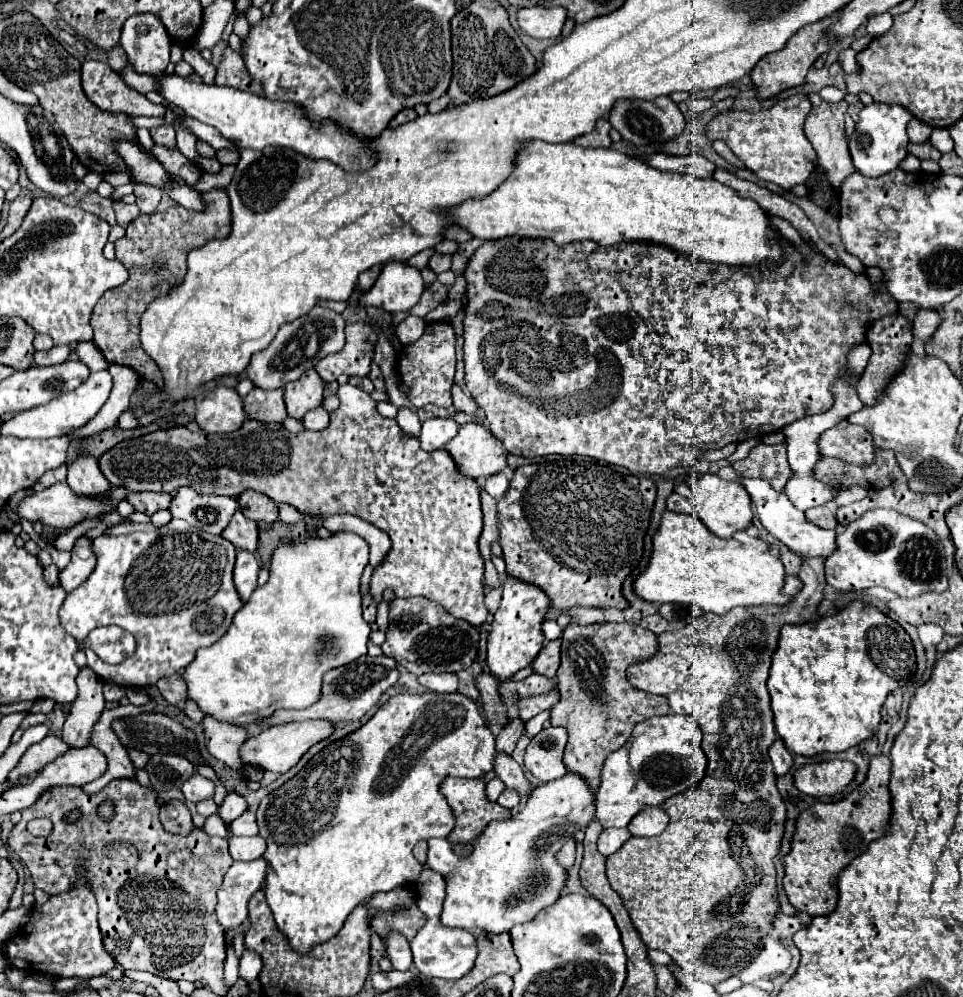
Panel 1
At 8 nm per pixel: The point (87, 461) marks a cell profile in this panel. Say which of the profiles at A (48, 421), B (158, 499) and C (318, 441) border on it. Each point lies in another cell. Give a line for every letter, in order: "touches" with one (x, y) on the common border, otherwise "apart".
A: apart
B: apart
C: touches (103, 473)

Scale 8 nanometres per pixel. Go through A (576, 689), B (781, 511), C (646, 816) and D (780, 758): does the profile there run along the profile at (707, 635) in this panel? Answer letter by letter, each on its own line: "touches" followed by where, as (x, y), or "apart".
A: touches (639, 662)
B: touches (814, 557)
C: touches (663, 830)
D: touches (770, 759)

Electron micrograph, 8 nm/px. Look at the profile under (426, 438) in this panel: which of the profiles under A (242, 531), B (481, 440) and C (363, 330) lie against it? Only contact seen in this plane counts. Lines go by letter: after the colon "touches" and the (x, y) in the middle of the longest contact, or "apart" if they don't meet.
A: apart
B: touches (452, 437)
C: apart

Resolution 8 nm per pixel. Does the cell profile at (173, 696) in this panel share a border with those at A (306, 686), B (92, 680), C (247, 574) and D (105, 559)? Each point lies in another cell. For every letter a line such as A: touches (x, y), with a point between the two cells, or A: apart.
A: touches (185, 687)
B: apart
C: apart
D: touches (165, 676)

